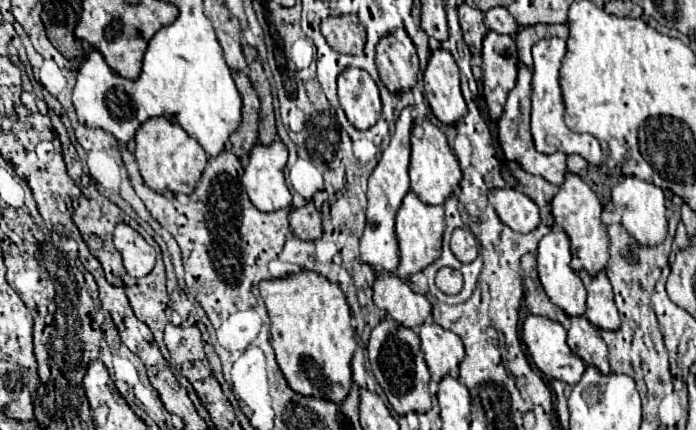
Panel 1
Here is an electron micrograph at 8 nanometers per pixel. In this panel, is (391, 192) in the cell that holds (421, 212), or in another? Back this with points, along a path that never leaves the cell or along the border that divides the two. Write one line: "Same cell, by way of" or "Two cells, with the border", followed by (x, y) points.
Two cells, with the border (395, 273), (400, 266), (395, 222), (400, 205), (402, 205), (402, 201), (408, 194), (408, 191), (411, 190)

